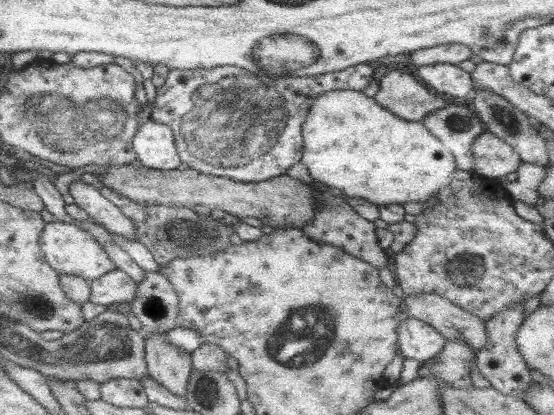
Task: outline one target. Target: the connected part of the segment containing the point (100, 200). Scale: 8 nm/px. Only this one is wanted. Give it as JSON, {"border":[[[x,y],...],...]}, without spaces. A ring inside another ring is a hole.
{"border":[[[80,178],[74,180],[69,186],[68,200],[81,206],[89,216],[94,217],[109,233],[125,236],[136,240],[136,225],[123,212],[110,202],[95,186],[84,183]]]}

